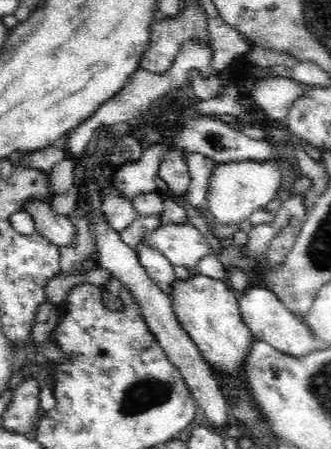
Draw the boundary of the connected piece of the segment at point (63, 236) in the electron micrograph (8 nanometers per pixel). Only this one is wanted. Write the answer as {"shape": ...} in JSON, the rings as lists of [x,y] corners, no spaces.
{"shape":[[[29,199],[21,210],[34,218],[36,233],[59,247],[73,247],[77,241],[77,226],[69,220],[69,215],[57,214],[50,203],[46,199]]]}

